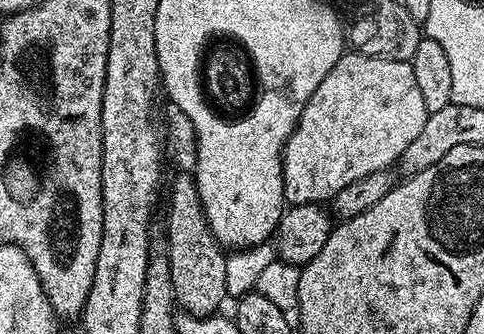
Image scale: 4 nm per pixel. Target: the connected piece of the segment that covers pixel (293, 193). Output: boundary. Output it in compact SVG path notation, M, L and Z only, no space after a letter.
M360 53L342 55L341 60L335 65L335 69L331 69L331 73L327 73L327 77L323 77L323 85L319 85L319 89L315 89L315 93L311 93L311 101L307 101L307 105L303 109L291 137L285 143L285 148L281 154L281 168L283 169L283 193L285 194L286 204L307 205L308 203L319 203L325 205L333 200L341 189L351 185L353 181L359 181L360 178L367 177L368 174L376 171L390 170L400 160L403 149L407 149L407 145L411 145L411 141L415 141L415 137L419 137L428 116L429 111L423 103L423 96L419 91L418 84L415 82L412 62L404 63L403 61Z

